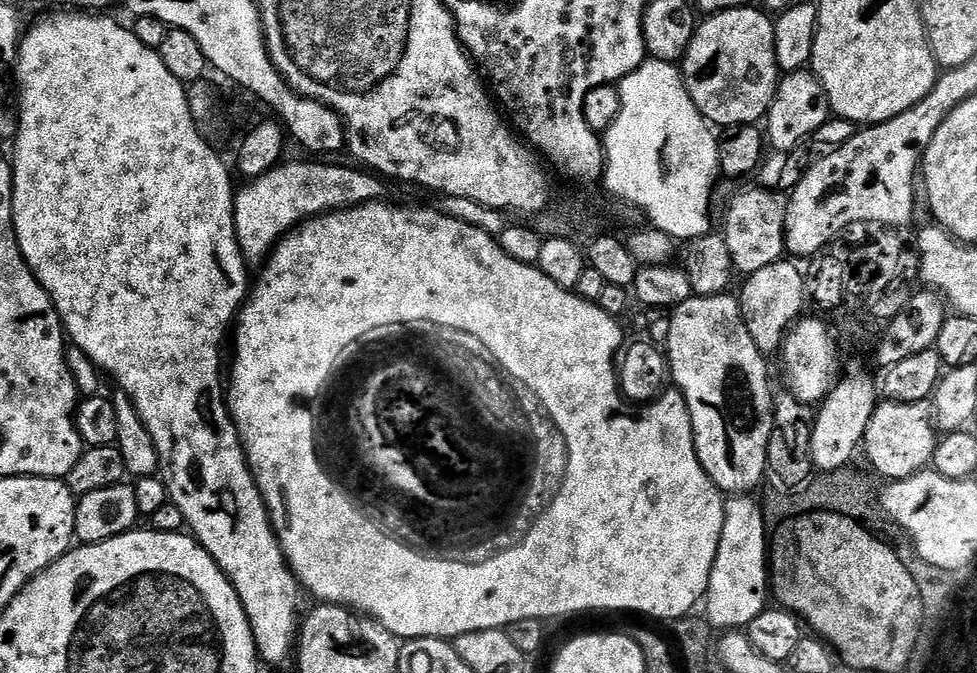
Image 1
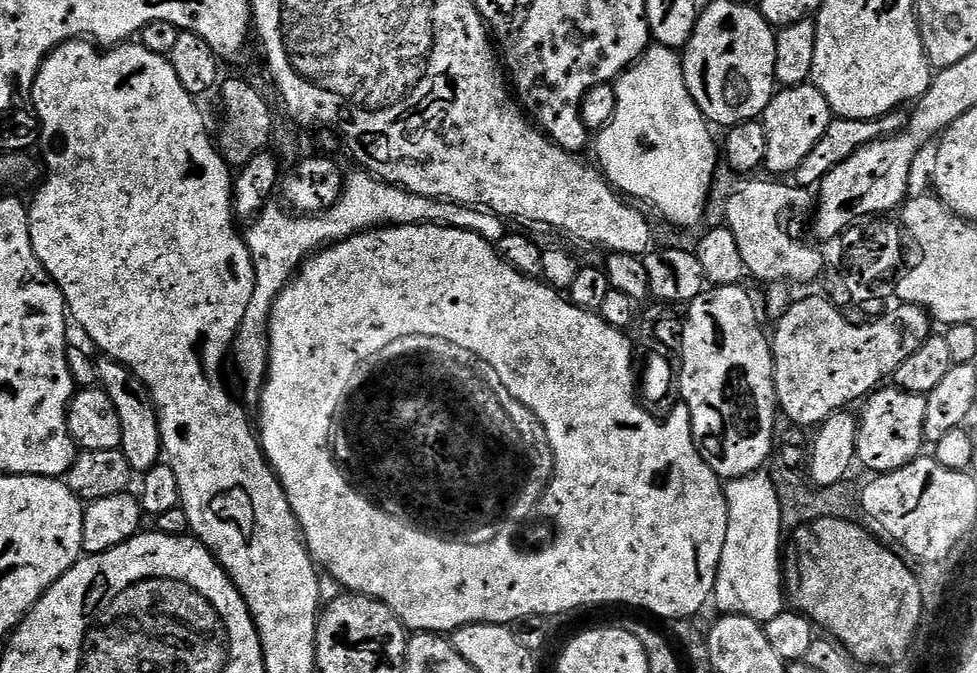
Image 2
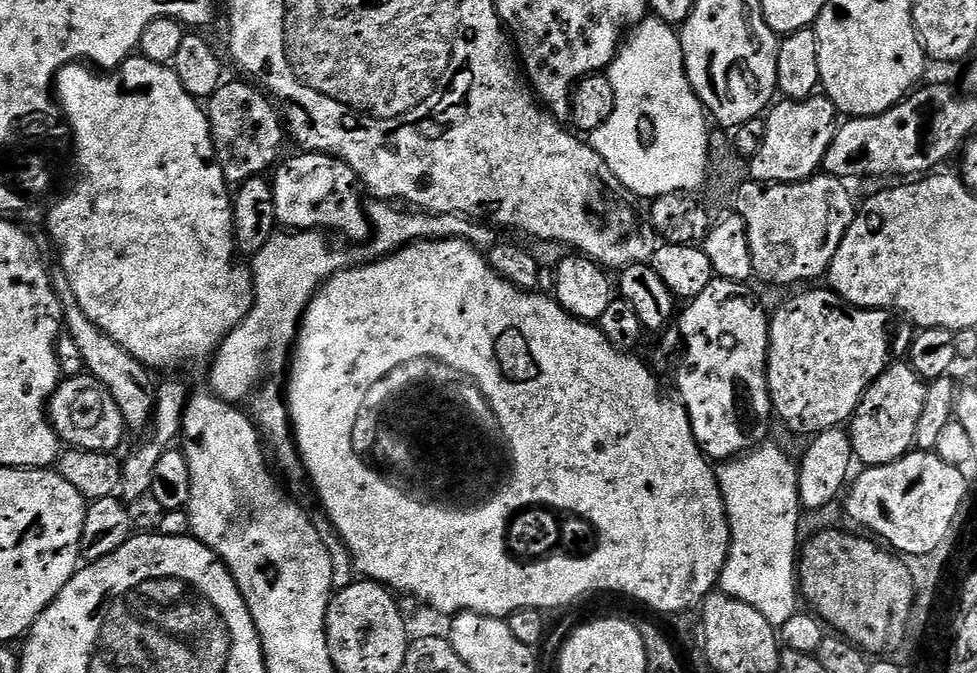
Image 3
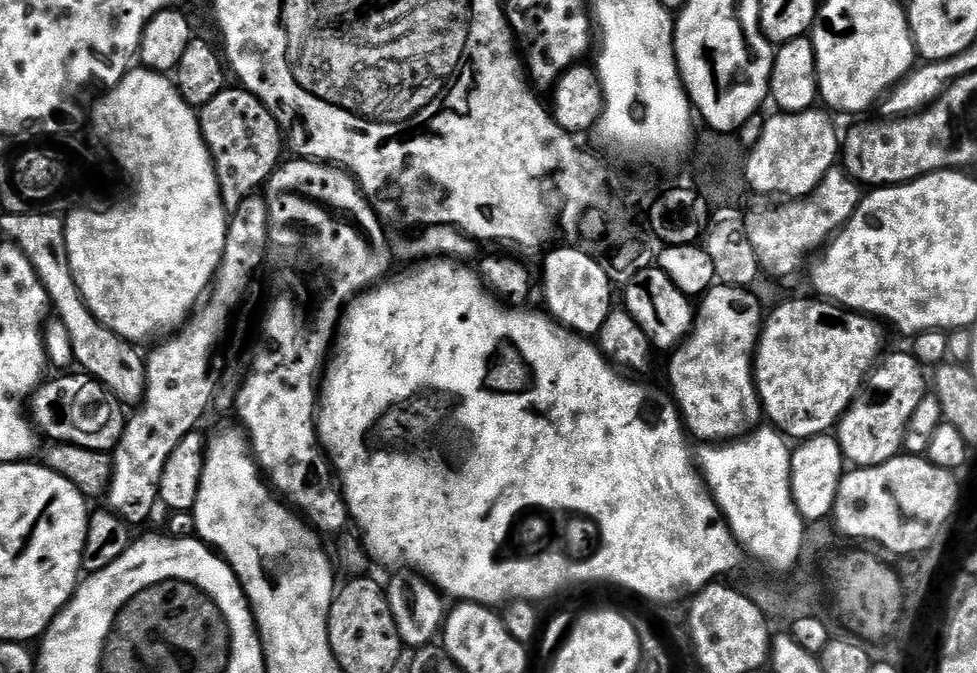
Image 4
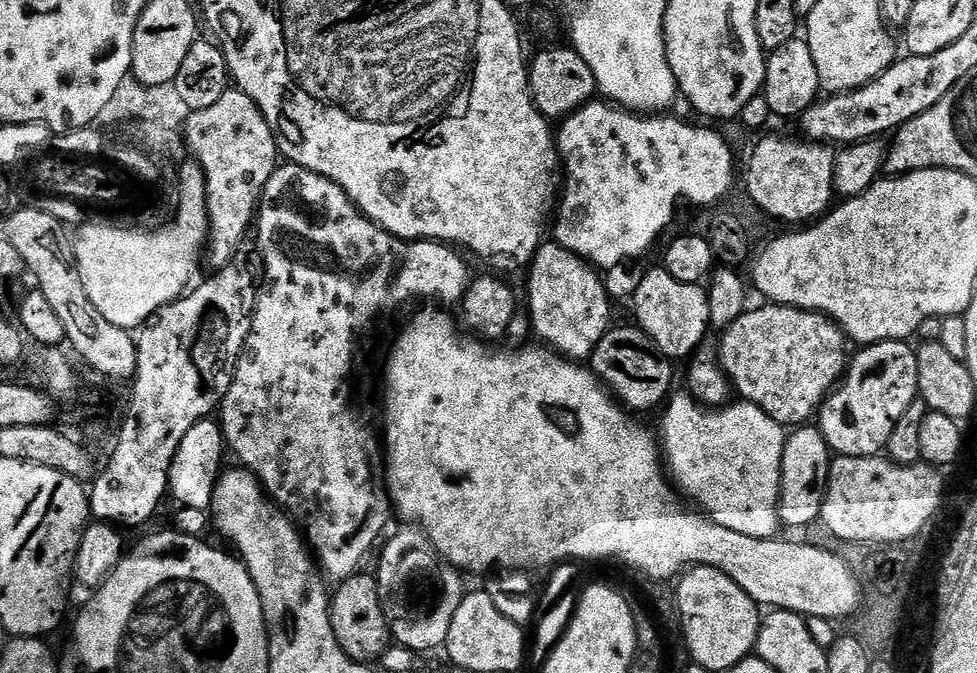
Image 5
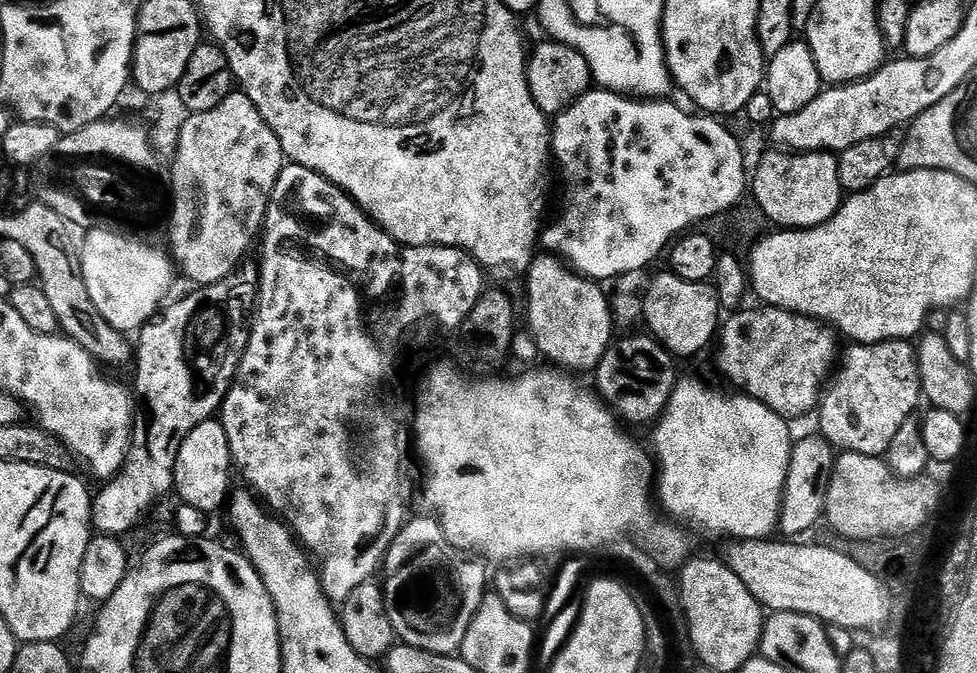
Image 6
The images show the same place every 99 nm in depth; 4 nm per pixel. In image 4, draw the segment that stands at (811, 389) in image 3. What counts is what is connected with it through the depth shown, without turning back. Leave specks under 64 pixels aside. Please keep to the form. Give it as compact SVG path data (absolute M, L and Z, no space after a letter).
M823 298L811 299L788 300L778 305L769 316L767 313L754 353L754 379L763 415L767 419L769 416L773 420L769 421L785 437L796 442L831 433L839 425L840 417L860 393L870 369L881 355L880 332L876 329L875 319Z

